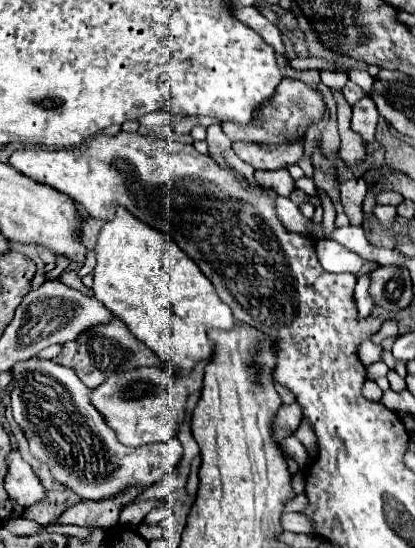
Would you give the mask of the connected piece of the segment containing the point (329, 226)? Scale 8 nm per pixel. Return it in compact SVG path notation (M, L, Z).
M317 187L317 192L319 193L319 197L321 197L321 201L323 201L323 209L325 209L325 217L323 217L323 231L325 231L325 237L329 239L329 237L333 235L333 231L337 229L337 227L335 227L335 209L333 209L333 205L331 205L329 197L323 193L321 188Z

